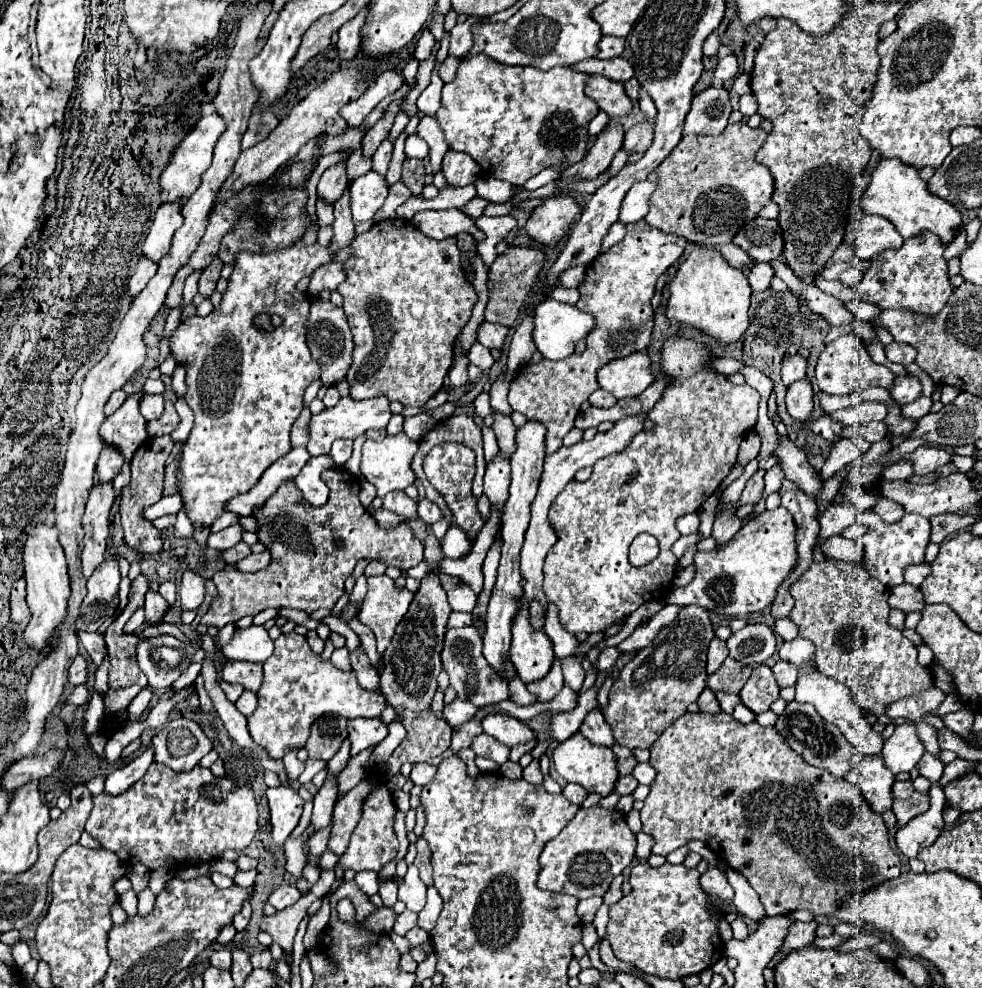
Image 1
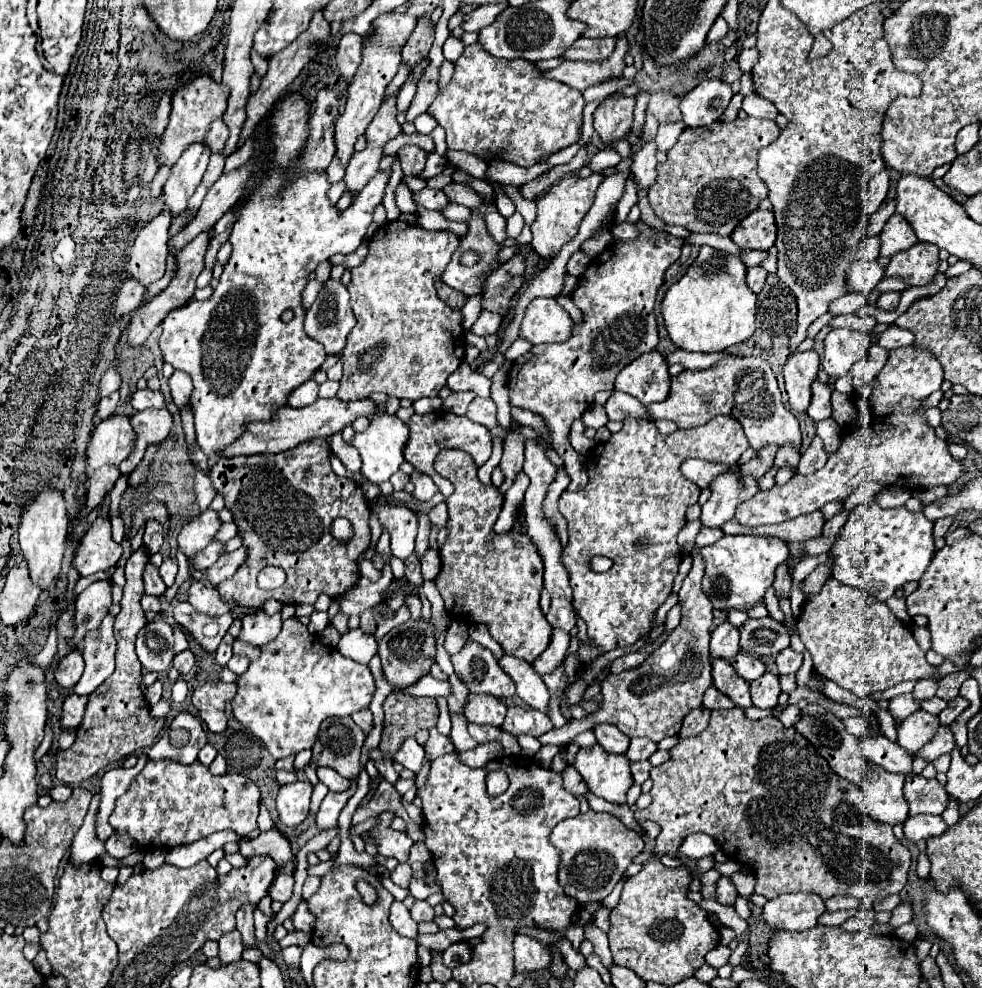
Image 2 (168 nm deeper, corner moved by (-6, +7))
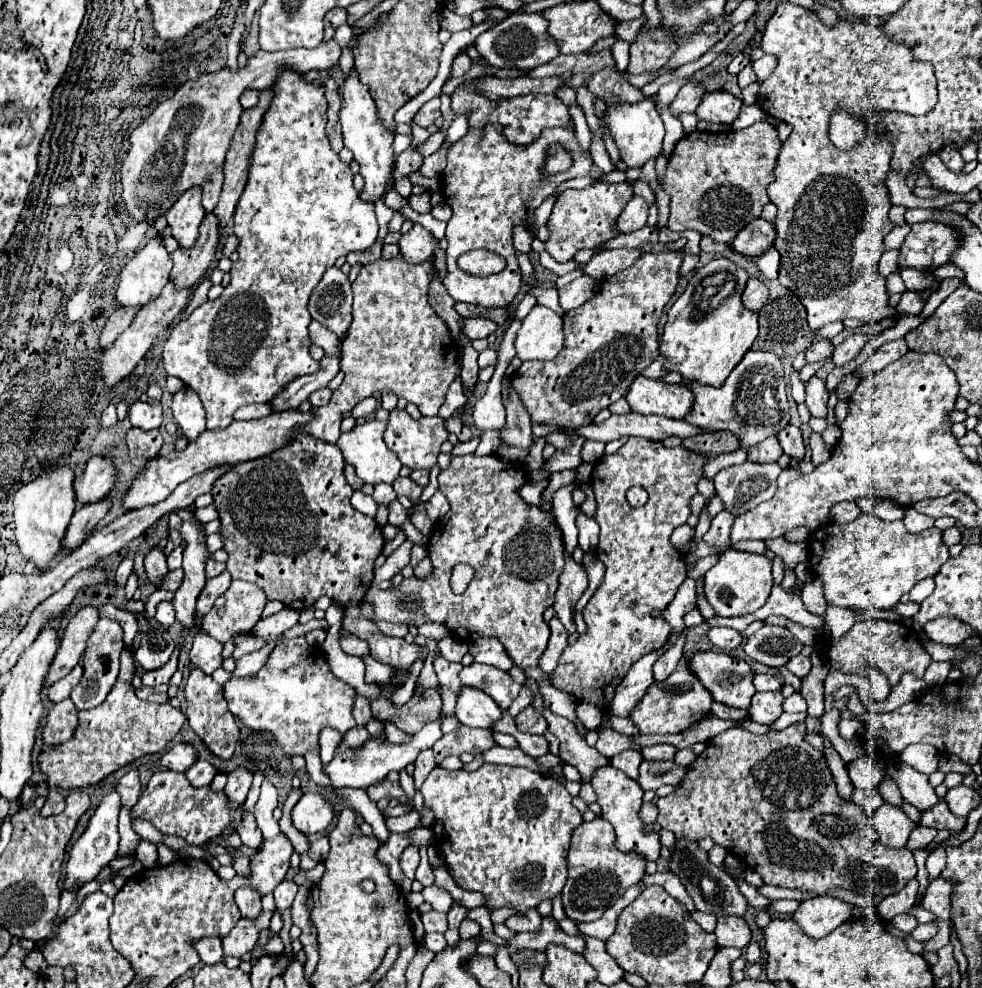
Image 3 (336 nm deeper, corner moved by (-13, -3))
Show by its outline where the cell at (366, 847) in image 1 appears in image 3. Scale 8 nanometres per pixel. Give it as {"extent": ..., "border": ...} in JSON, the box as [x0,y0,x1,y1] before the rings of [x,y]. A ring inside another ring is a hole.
{"extent":[401,846,419,878],"border":[[[409,846],[403,854],[401,854],[401,870],[407,878],[415,878],[415,870],[419,866],[419,850],[417,846]]]}

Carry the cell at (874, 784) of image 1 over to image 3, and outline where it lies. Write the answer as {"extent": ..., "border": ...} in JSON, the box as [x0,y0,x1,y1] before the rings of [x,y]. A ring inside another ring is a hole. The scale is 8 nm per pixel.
{"extent":[873,804,915,848],"border":[[[883,804],[879,808],[879,812],[873,818],[873,826],[879,832],[881,844],[885,844],[889,848],[905,846],[911,830],[915,828],[913,820],[903,810],[899,810],[891,804]]]}

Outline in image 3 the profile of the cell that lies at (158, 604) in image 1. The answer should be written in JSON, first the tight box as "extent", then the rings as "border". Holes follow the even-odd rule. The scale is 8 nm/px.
{"extent":[145,546,167,584],"border":[[[155,546],[147,552],[145,556],[145,572],[147,572],[147,578],[157,584],[161,582],[161,578],[167,574],[167,562],[165,562],[165,552],[163,548]]]}

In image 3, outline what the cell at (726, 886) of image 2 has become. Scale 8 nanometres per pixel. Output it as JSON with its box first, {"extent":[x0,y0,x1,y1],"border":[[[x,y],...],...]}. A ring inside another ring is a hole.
{"extent":[715,916,751,948],"border":[[[721,916],[721,918],[717,918],[715,936],[717,936],[719,946],[745,948],[751,942],[749,924],[739,916]]]}

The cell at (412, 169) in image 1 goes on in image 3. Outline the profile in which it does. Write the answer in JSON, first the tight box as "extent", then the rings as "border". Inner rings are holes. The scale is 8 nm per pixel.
{"extent":[395,148,423,176],"border":[[[409,148],[395,158],[395,172],[397,176],[409,176],[411,172],[421,168],[421,162],[423,162],[423,156],[415,148]]]}

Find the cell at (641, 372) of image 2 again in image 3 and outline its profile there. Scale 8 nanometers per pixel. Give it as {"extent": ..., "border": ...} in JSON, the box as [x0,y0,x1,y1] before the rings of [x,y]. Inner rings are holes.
{"extent":[625,376,693,420],"border":[[[637,376],[625,396],[631,410],[643,416],[657,414],[673,420],[683,420],[693,406],[693,392],[679,384],[663,384]]]}

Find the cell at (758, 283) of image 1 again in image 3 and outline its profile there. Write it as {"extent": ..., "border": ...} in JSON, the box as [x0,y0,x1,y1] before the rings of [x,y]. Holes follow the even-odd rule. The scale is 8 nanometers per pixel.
{"extent":[741,278,769,312],"border":[[[749,278],[749,280],[747,280],[747,286],[745,286],[745,290],[743,290],[741,300],[743,300],[743,306],[745,306],[747,310],[759,312],[759,310],[763,308],[763,304],[765,304],[767,296],[769,296],[767,286],[765,286],[759,278]]]}

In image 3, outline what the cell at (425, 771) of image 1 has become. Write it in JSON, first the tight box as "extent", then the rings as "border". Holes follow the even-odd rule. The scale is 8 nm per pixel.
{"extent":[323,718,441,788],"border":[[[441,718],[437,722],[427,722],[417,734],[413,734],[409,738],[409,742],[403,744],[393,744],[387,738],[379,740],[379,738],[369,738],[369,742],[365,742],[365,746],[357,748],[357,750],[345,750],[341,754],[335,754],[333,760],[329,764],[323,764],[323,772],[329,776],[331,786],[333,788],[367,788],[379,780],[383,780],[391,770],[399,772],[403,770],[409,762],[413,762],[417,758],[419,752],[423,752],[425,748],[431,748],[439,738],[441,738]]]}

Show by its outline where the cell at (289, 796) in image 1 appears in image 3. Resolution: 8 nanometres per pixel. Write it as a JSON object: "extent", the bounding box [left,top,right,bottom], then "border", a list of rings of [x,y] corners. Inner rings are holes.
{"extent":[293,792,333,834],"border":[[[305,792],[293,808],[293,826],[303,834],[315,834],[329,826],[333,820],[331,802],[319,792]]]}

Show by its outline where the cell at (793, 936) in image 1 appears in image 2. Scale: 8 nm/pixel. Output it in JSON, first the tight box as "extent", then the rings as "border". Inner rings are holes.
{"extent":[818,910,856,926],"border":[[[840,910],[840,912],[824,912],[818,920],[820,926],[838,926],[842,922],[846,922],[850,916],[854,916],[856,910]]]}

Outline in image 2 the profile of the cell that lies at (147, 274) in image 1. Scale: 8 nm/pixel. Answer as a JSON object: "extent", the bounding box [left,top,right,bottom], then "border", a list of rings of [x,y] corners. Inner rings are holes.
{"extent":[116,280,144,316],"border":[[[126,280],[126,288],[120,288],[120,296],[116,300],[116,316],[124,316],[140,306],[144,296],[144,286],[136,280]]]}

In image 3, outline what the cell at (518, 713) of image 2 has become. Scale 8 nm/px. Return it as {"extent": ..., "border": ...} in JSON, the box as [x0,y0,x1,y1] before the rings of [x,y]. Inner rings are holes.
{"extent":[515,706,547,734],"border":[[[527,706],[523,712],[515,716],[515,724],[521,732],[529,732],[529,734],[543,734],[547,730],[545,718],[537,714],[537,710],[533,710],[531,706]]]}

